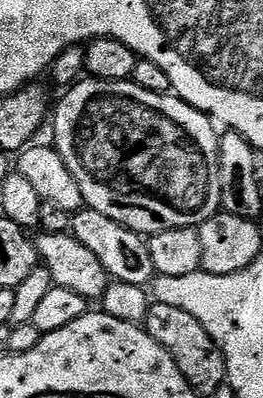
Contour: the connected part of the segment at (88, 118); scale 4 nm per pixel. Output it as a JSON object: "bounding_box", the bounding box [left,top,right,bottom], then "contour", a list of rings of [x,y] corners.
{"bounding_box":[52,80,224,236],"contour":[[[79,80],[75,82],[73,86],[63,93],[66,95],[59,102],[57,99],[56,105],[52,110],[52,122],[54,118],[54,139],[52,139],[52,145],[64,160],[64,164],[68,164],[68,172],[72,172],[72,176],[82,193],[83,203],[89,209],[96,212],[104,212],[104,216],[124,224],[130,230],[135,230],[137,234],[143,236],[159,234],[165,230],[184,228],[185,226],[197,228],[203,222],[207,222],[213,214],[219,213],[223,209],[224,186],[222,190],[222,185],[224,185],[224,179],[220,168],[220,152],[218,151],[220,134],[219,131],[214,131],[216,126],[209,114],[201,114],[196,107],[189,106],[187,102],[183,102],[181,98],[173,93],[157,94],[156,92],[148,92],[144,88],[137,86],[133,80],[124,82],[86,81]]]}

